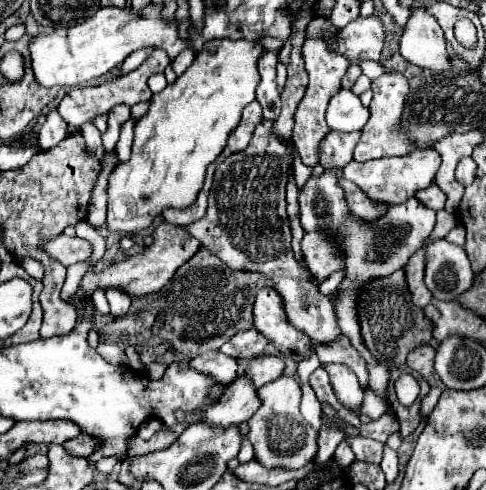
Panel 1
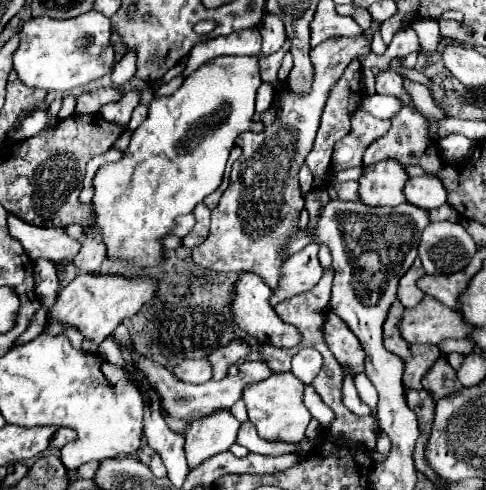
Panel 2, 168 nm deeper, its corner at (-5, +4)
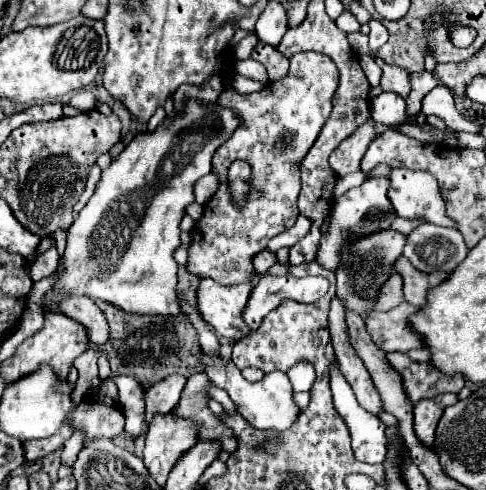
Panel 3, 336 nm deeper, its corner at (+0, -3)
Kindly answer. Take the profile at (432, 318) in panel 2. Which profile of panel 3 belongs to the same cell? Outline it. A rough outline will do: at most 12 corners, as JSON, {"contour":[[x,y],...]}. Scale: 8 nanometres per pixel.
{"contour":[[415,306],[391,312],[369,312],[367,332],[385,352],[423,348],[411,330]]}

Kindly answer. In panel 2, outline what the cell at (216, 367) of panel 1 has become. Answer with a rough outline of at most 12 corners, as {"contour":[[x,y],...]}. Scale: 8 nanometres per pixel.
{"contour":[[186,359],[172,373],[184,383],[212,377],[206,359]]}

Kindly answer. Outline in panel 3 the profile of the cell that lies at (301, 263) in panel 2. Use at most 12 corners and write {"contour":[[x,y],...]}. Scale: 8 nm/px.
{"contour":[[261,276],[243,312],[251,330],[285,298],[321,300],[323,276]]}

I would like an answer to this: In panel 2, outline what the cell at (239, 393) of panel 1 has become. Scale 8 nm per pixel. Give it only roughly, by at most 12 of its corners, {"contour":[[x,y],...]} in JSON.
{"contour":[[228,409],[184,433],[188,467],[228,451],[240,421]]}

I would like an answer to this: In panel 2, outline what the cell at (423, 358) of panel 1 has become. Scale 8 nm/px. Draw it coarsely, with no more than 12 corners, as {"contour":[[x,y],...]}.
{"contour":[[438,359],[422,387],[434,401],[458,391],[454,369]]}

